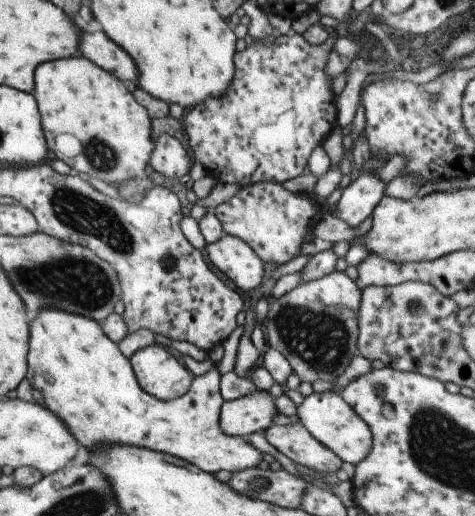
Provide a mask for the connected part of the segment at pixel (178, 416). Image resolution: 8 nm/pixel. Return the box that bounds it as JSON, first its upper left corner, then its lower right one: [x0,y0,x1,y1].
[25,307,261,473]

